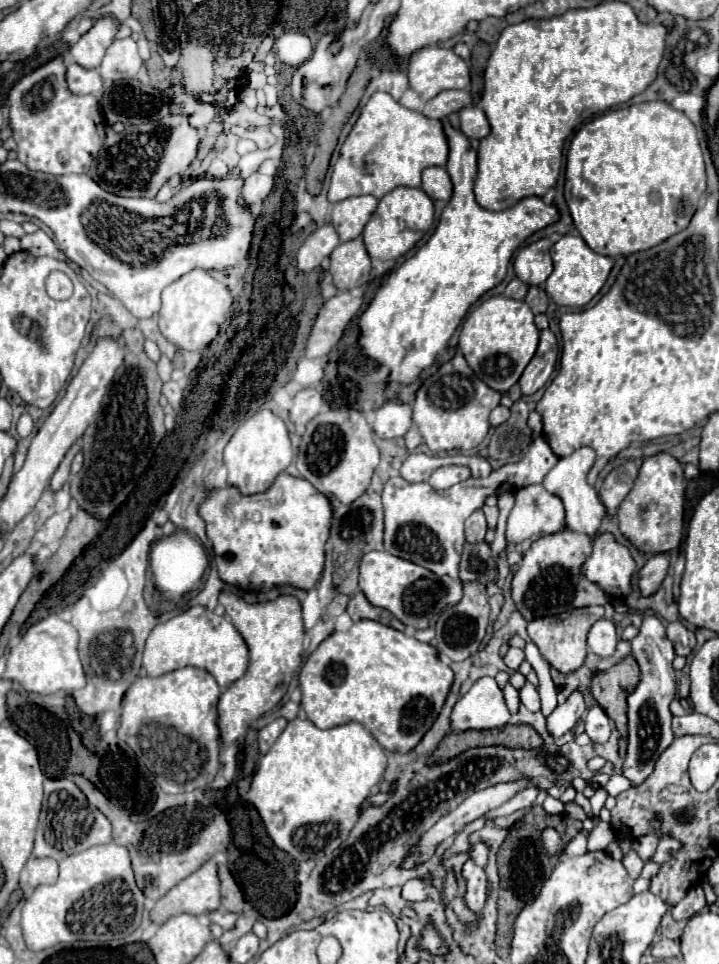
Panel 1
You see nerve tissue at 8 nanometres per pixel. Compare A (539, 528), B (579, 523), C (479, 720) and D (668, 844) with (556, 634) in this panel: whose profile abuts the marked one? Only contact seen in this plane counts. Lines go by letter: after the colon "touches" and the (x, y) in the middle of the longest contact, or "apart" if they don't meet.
A: apart
B: apart
C: apart
D: apart

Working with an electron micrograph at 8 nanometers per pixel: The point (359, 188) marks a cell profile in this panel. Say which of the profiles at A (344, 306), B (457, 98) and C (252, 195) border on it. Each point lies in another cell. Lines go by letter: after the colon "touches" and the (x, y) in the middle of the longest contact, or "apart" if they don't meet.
A: apart
B: touches (429, 118)
C: apart

